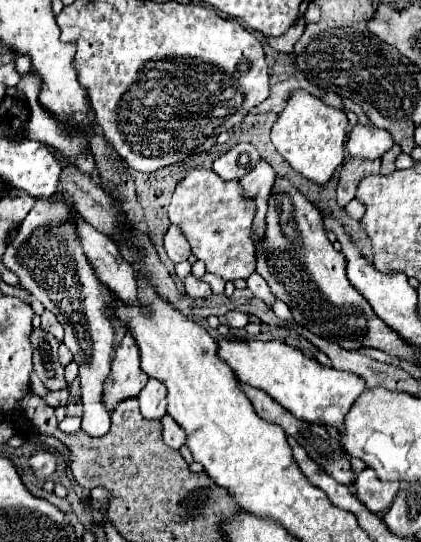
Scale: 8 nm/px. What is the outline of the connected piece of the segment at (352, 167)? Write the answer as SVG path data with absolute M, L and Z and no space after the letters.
M347 160L339 172L339 186L337 186L337 202L341 206L355 200L355 192L359 180L369 174L379 174L381 160Z

